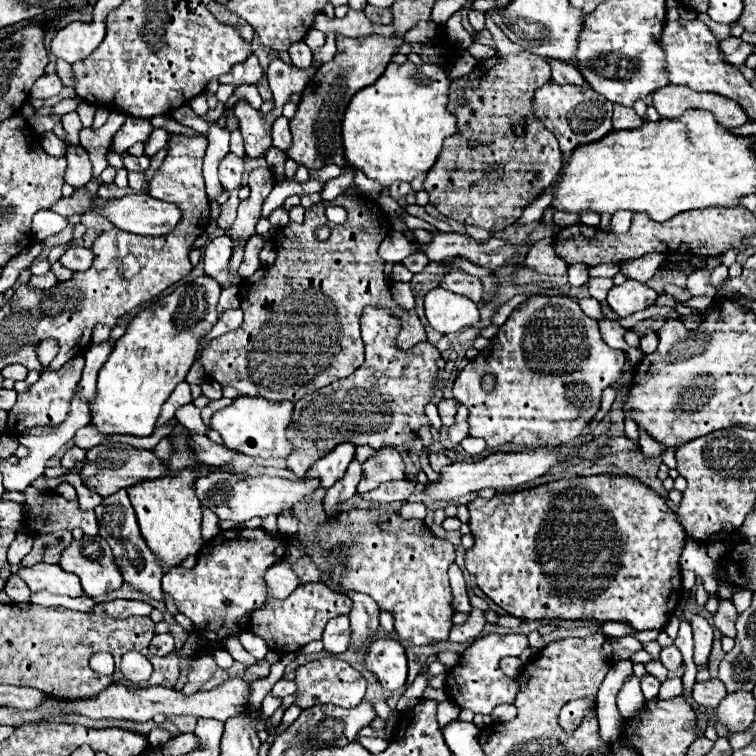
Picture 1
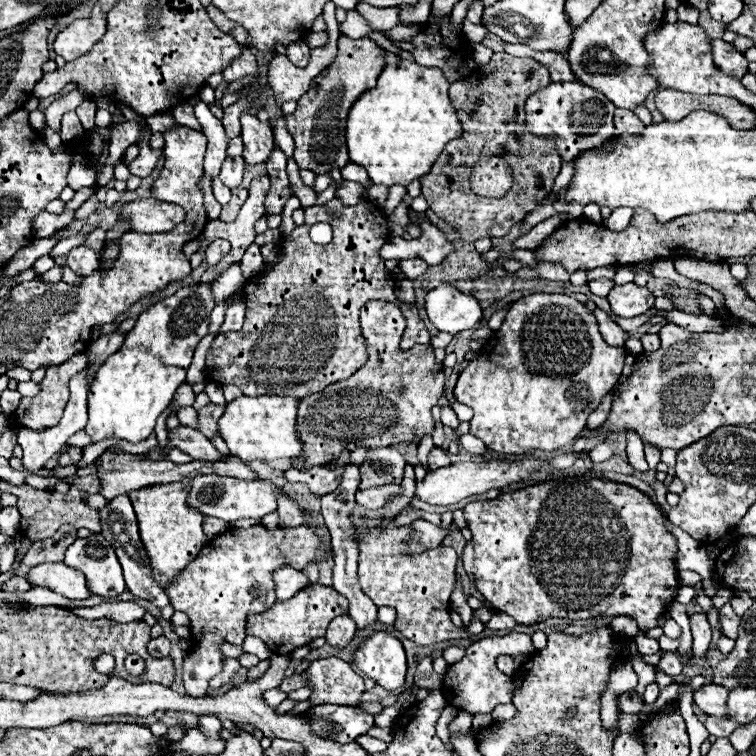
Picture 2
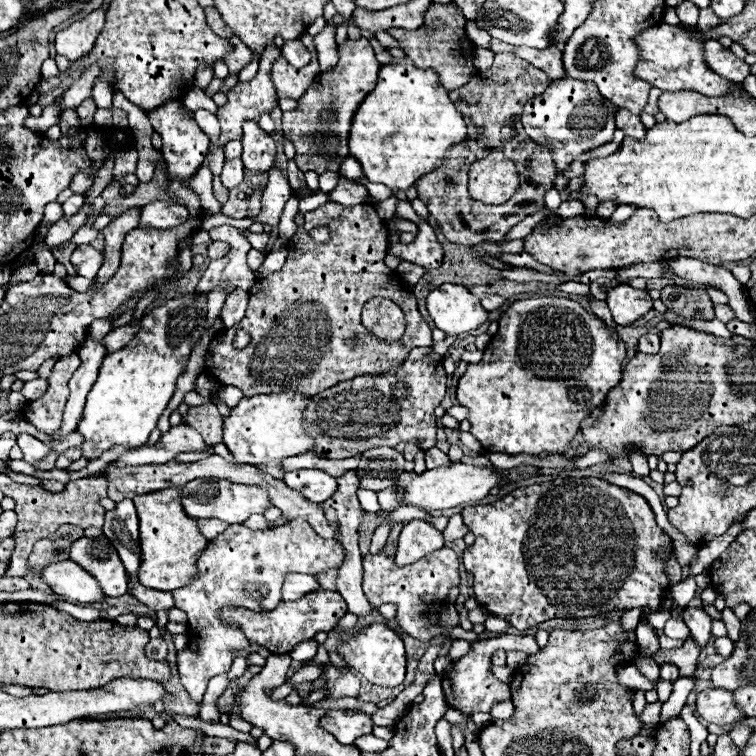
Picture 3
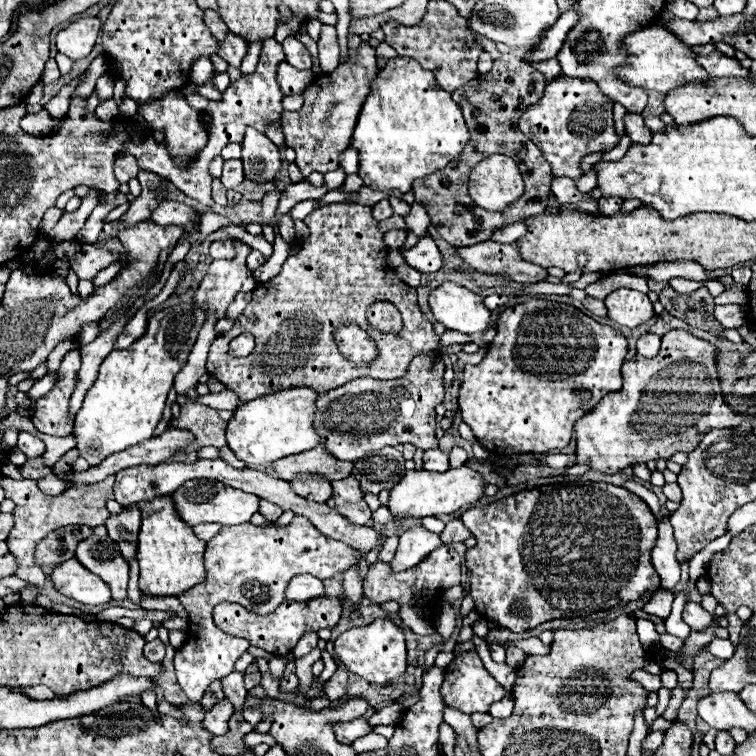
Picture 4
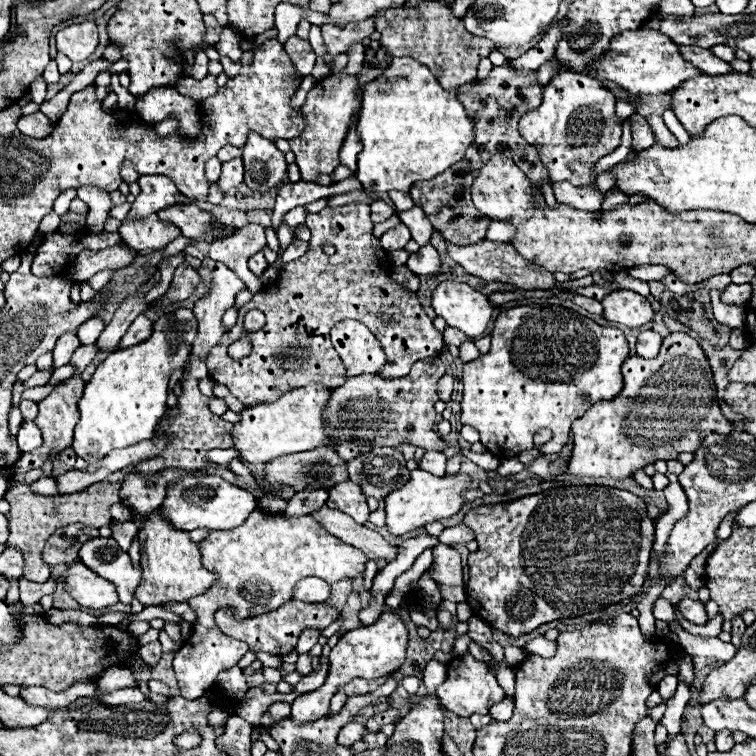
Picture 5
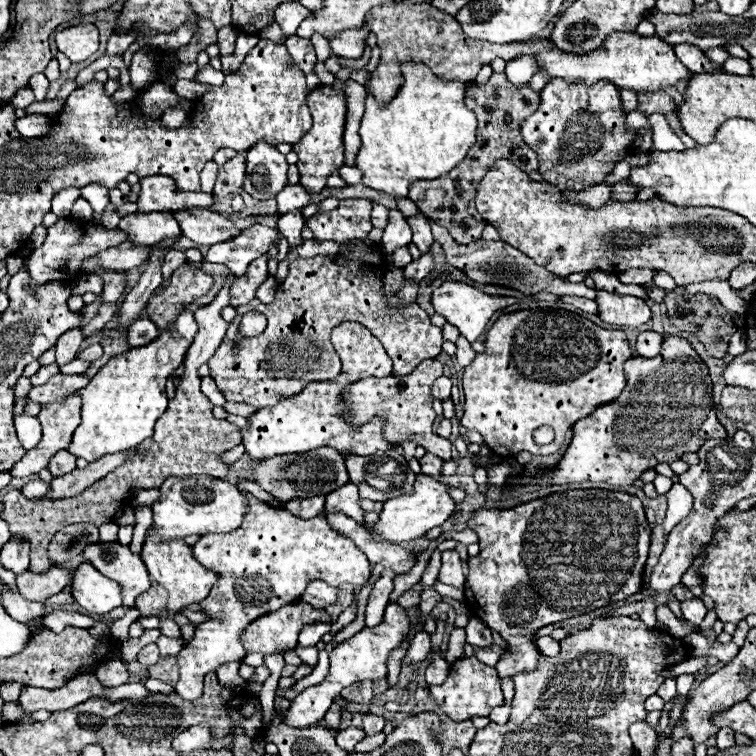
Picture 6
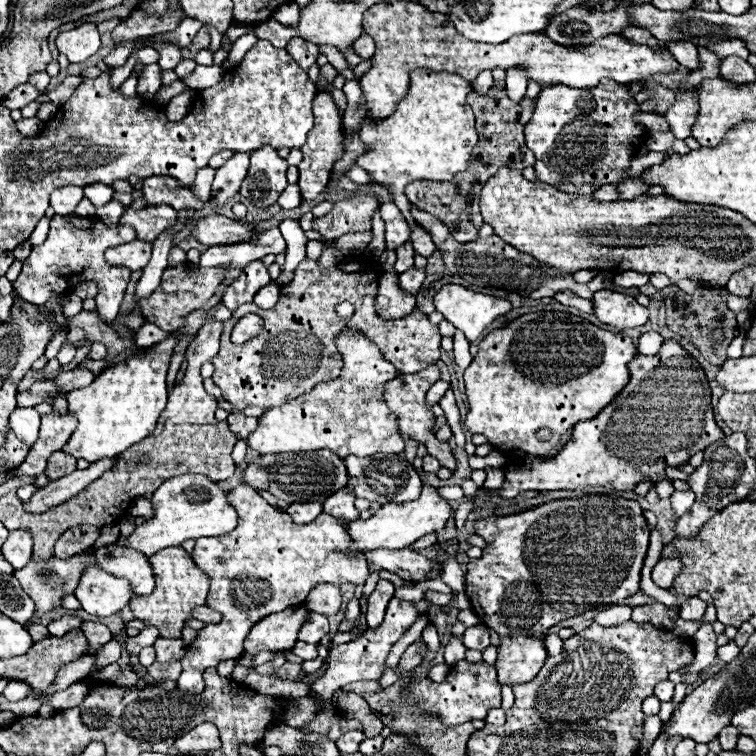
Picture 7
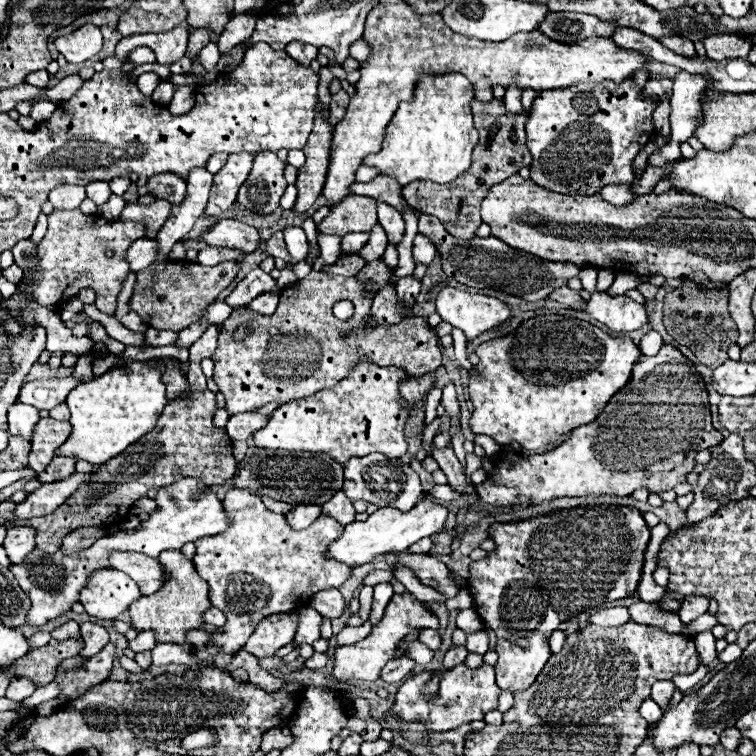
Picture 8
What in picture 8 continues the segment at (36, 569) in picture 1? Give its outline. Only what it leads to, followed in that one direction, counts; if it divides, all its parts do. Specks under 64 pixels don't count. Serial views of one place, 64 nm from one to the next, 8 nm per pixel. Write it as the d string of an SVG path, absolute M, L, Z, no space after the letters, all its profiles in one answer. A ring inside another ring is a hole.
M94 570L84 590L80 590L84 610L102 620L118 618L118 614L122 614L140 596L136 582L118 570Z

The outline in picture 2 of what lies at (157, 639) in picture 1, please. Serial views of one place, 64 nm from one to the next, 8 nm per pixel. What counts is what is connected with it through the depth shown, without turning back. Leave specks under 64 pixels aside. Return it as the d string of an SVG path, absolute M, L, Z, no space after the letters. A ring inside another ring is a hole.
M158 636L148 644L148 654L152 658L166 658L170 652L170 640L166 636Z

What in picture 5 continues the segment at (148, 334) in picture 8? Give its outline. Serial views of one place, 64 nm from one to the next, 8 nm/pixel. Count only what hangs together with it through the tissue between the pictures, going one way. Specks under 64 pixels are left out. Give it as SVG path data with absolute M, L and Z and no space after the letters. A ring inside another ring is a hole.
M142 312L128 328L128 332L122 336L120 340L120 348L128 348L136 342L142 342L144 338L148 338L148 334L152 332L152 322L146 318L146 314Z

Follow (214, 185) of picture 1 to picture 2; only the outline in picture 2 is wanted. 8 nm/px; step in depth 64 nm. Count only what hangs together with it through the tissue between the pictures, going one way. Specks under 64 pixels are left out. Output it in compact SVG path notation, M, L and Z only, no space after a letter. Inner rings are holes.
M198 100L194 104L194 112L196 112L196 118L202 124L204 134L206 134L208 140L208 150L206 150L206 156L204 156L204 174L214 180L220 172L220 166L222 166L224 158L226 158L226 148L228 148L229 140L225 134L224 126L210 112L208 104Z

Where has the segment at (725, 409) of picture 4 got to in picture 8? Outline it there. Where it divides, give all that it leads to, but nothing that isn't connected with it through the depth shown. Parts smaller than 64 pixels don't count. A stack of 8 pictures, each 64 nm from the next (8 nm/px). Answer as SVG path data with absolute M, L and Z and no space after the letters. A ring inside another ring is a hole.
M664 344L656 356L642 356L636 360L630 382L610 398L608 406L594 422L574 428L572 436L566 442L546 454L520 456L514 452L502 452L494 462L494 478L478 484L476 492L484 502L492 506L512 506L518 502L532 504L562 496L628 496L644 486L654 494L672 490L678 482L686 482L686 474L692 472L694 458L700 450L722 442L722 434L712 426L710 404L702 402L704 386L706 384L696 372L696 366L672 344Z

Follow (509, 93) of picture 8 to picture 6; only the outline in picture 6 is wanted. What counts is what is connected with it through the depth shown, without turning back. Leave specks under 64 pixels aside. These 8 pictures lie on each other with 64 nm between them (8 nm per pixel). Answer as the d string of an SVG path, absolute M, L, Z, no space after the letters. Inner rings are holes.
M530 54L520 56L506 64L506 74L508 74L510 82L516 82L516 84L528 82L536 70L538 70L538 60L536 60L536 56L530 56Z

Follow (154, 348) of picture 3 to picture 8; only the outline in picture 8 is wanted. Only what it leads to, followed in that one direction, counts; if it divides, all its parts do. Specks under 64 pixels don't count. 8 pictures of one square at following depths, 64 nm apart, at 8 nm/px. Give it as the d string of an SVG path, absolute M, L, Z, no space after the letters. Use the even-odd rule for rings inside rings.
M216 301L210 305L206 312L200 316L198 322L210 322L213 324L223 324L223 322L232 314L232 308L222 301ZM134 360L128 362L126 368L108 370L92 382L78 384L76 388L72 388L66 398L70 408L72 436L68 438L68 442L64 442L64 446L60 446L60 450L56 450L56 454L86 460L94 466L100 466L110 458L118 456L134 442L138 442L156 426L156 420L160 418L168 402L162 374L162 360Z

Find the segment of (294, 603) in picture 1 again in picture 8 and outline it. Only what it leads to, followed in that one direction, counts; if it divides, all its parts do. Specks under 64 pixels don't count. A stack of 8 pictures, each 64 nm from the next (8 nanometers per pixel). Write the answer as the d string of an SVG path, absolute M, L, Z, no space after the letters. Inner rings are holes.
M298 612L272 614L256 626L252 636L244 644L244 650L254 654L256 658L272 656L282 646L286 646L294 640L296 628L298 628Z

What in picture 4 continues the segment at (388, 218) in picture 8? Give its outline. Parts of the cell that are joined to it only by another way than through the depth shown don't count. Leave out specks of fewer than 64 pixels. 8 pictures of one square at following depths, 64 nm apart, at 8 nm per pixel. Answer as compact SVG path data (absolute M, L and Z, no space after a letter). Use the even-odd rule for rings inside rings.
M388 230L386 234L384 234L384 242L386 242L386 246L388 248L400 248L402 244L404 244L404 240L406 240L406 230Z

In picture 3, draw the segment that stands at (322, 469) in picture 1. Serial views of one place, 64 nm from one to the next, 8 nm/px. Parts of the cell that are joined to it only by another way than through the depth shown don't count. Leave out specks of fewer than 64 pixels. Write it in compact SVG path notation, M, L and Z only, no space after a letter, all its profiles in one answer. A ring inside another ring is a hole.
M318 468L286 472L284 474L284 482L290 488L300 490L312 502L322 502L324 498L330 498L336 492L336 488L338 488L336 478L326 474L324 470L318 470Z

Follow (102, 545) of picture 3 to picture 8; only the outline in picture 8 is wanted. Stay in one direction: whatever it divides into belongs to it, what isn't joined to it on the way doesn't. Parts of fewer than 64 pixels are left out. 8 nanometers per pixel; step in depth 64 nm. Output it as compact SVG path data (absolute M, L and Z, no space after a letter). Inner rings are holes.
M112 552L108 562L114 570L128 574L140 586L140 592L144 596L154 594L166 578L158 558L154 560L140 552Z

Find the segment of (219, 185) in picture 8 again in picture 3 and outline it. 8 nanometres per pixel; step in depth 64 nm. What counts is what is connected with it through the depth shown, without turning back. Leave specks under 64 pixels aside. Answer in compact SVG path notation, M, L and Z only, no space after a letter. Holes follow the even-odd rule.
M240 158L226 160L220 178L222 178L222 184L226 188L236 188L242 182L242 178L244 178L244 164L242 164L242 160Z

